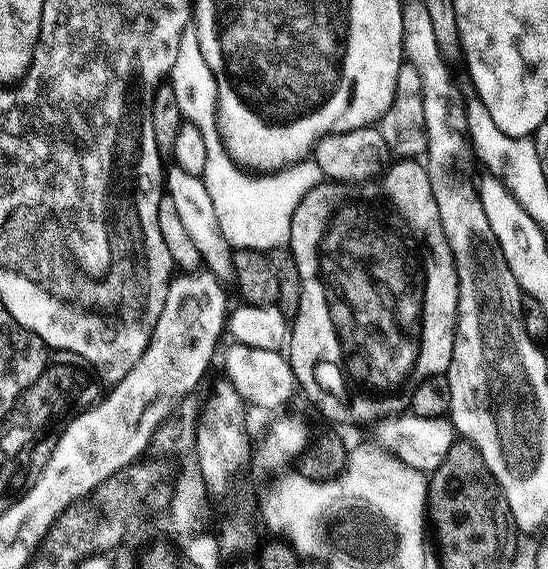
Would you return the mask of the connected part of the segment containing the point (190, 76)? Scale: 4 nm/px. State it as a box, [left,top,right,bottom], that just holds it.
[171,33,323,252]

